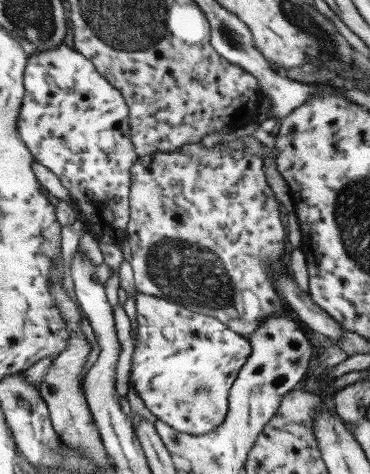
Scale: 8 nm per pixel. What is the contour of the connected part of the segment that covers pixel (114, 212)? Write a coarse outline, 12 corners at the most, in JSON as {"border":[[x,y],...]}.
{"border":[[64,42],[28,57],[18,136],[123,299],[134,151],[122,93]]}

